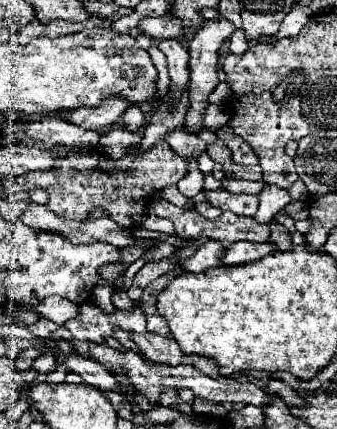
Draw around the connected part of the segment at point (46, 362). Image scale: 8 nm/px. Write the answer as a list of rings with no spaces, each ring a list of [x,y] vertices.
[[[49,351],[41,353],[41,355],[33,361],[33,369],[35,369],[37,373],[49,373],[49,371],[55,371],[55,365],[57,365],[57,361],[55,361],[55,357],[53,357]]]

